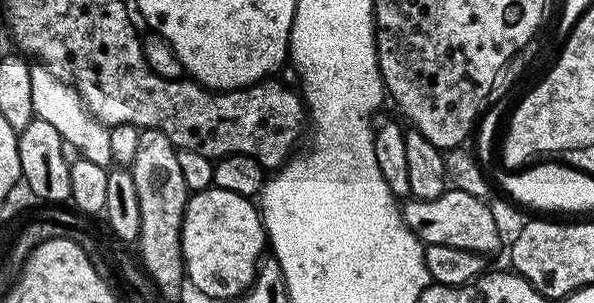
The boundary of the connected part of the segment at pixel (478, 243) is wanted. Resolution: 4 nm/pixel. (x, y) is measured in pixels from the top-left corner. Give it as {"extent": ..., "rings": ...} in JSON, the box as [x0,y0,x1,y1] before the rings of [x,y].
{"extent":[404,186,502,254],"rings":[[[457,186],[451,187],[441,200],[411,199],[409,203],[404,208],[404,219],[423,245],[456,246],[460,250],[487,254],[496,251],[502,240],[498,233],[498,220],[486,205],[487,201],[470,192],[461,192]]]}

